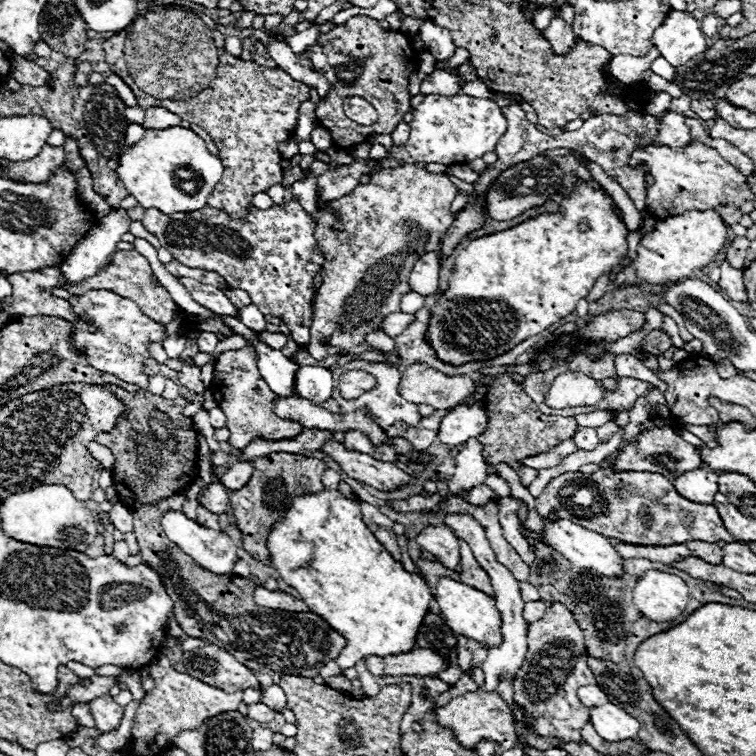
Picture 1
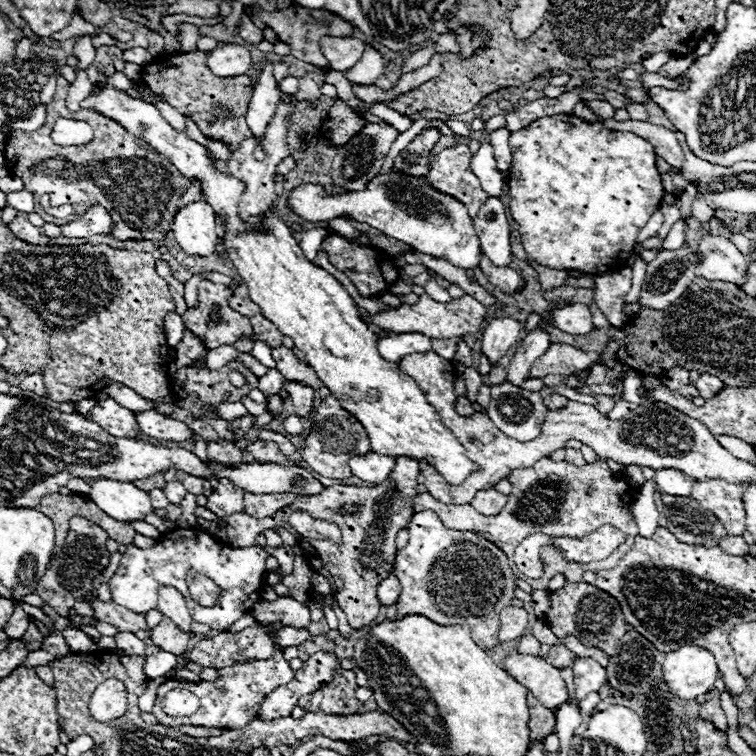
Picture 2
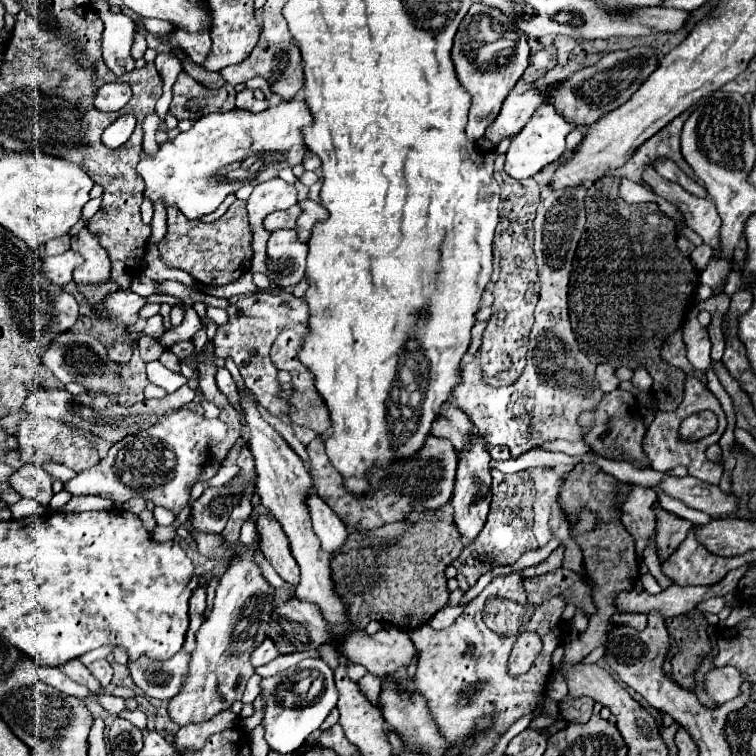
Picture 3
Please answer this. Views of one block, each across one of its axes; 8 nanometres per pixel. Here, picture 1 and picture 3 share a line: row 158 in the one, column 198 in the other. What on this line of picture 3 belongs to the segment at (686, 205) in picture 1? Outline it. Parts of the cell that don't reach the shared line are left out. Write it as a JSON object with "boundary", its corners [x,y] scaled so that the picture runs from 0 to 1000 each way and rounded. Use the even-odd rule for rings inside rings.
{"boundary":[[[341,722],[315,728],[315,738],[304,743],[302,754],[291,765],[283,804],[259,836],[262,854],[254,862],[246,899],[241,905],[241,913],[222,931],[222,947],[235,960],[272,955],[286,944],[302,939],[312,926],[320,923],[325,902],[336,892],[331,865],[352,844],[357,810],[365,794],[365,780],[352,770],[344,749],[333,741],[336,728],[341,728]]]}

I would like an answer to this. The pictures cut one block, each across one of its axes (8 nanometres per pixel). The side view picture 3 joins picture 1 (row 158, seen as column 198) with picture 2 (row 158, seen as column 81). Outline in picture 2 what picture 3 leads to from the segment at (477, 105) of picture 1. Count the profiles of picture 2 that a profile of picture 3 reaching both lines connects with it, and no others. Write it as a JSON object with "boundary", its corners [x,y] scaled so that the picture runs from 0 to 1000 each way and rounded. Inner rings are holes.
{"boundary":[[[638,190],[635,198],[624,206],[622,222],[627,228],[627,233],[632,233],[632,238],[638,241],[638,251],[646,259],[661,259],[664,257],[664,228],[656,222],[656,209],[653,209],[653,196],[651,190]]]}

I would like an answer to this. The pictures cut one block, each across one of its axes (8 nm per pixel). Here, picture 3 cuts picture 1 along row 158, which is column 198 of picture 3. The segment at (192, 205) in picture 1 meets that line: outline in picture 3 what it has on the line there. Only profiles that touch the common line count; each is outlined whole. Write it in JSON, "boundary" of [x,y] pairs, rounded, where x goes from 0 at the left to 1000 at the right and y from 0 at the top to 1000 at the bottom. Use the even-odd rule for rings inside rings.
{"boundary":[[[399,132],[370,135],[341,151],[325,146],[304,146],[275,151],[254,164],[249,175],[238,175],[233,183],[212,190],[206,204],[193,204],[185,209],[180,228],[190,238],[190,262],[201,270],[214,267],[220,275],[233,272],[246,288],[265,291],[267,286],[283,280],[291,267],[306,255],[312,255],[327,239],[299,241],[299,230],[307,217],[317,217],[328,206],[362,201],[373,206],[368,220],[357,222],[357,233],[365,233],[360,225],[370,220],[399,217],[405,201],[397,169],[413,161],[413,151]]]}

